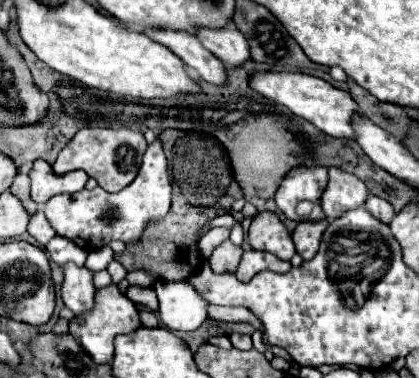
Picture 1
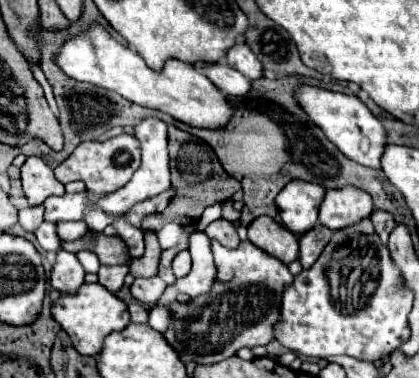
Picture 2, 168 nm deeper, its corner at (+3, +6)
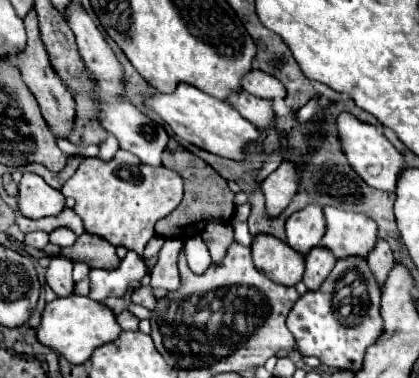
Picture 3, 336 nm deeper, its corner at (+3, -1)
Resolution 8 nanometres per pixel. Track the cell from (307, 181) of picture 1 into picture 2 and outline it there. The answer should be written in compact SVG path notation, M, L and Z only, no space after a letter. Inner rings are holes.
M292 181L276 197L276 205L282 217L282 223L294 235L304 235L318 221L318 209L324 197L324 189L306 181Z

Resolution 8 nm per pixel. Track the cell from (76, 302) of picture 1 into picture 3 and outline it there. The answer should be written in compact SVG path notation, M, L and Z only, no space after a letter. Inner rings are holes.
M54 256L50 260L48 272L46 272L48 286L58 296L70 296L74 292L74 280L72 280L72 260L64 256Z

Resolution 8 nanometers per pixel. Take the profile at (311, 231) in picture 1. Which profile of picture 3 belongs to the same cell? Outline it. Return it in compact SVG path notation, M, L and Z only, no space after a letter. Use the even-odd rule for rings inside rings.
M318 246L318 248L312 248L304 256L304 260L306 260L306 272L302 280L308 286L308 290L316 290L324 282L324 278L330 274L330 270L334 268L336 258L328 248Z

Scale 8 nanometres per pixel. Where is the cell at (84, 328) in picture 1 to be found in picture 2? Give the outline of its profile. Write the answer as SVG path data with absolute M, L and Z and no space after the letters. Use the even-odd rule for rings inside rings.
M84 283L78 289L78 293L60 295L60 299L54 301L52 305L52 317L68 333L68 337L72 339L72 345L82 355L98 355L102 349L104 337L124 329L130 323L126 303L120 301L116 295L112 295L108 289L104 289L100 283L94 283L94 285Z

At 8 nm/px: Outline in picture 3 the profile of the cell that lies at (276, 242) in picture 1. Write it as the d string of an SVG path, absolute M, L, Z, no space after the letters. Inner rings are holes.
M254 236L252 256L260 272L264 272L272 282L294 286L304 274L304 256L294 252L286 242L274 236Z

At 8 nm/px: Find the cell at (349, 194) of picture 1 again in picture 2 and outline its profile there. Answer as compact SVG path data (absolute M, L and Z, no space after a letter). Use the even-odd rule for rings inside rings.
M354 187L346 189L330 189L326 191L326 197L320 207L320 225L338 231L350 225L360 223L362 219L370 217L374 211L372 197Z

